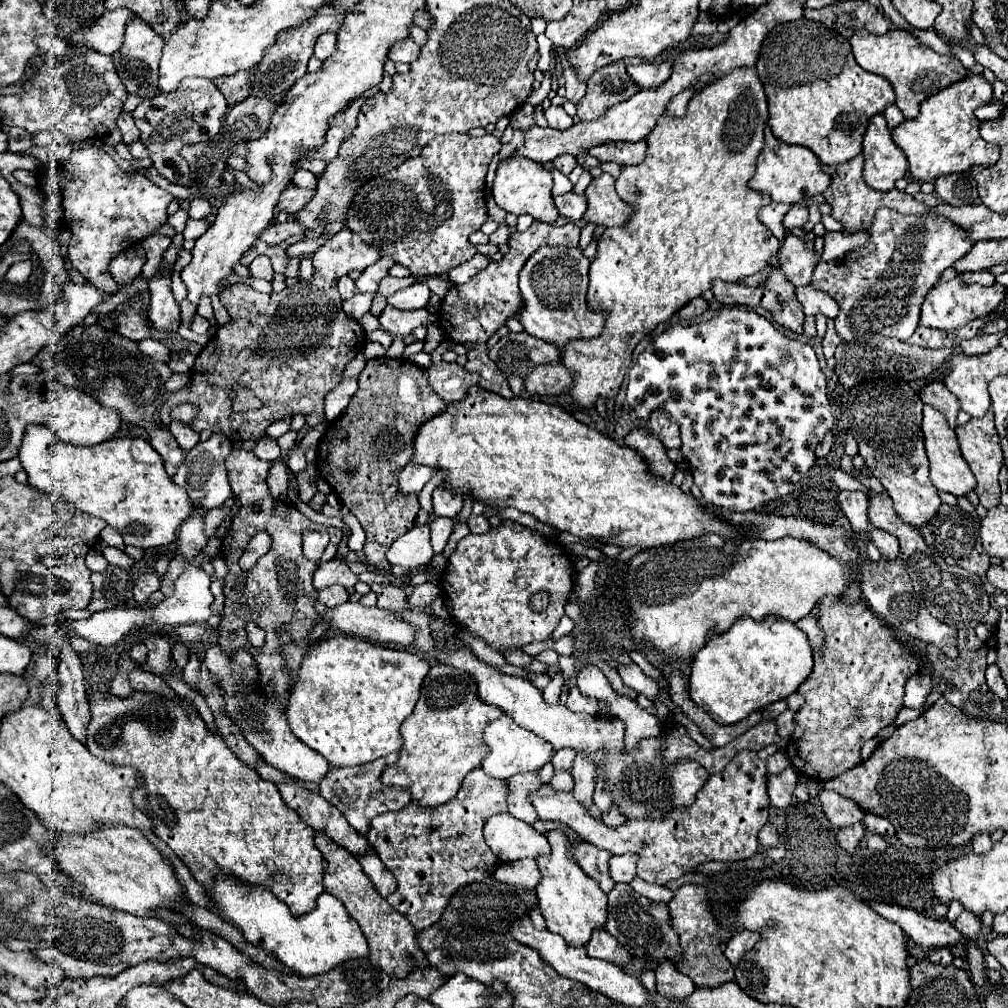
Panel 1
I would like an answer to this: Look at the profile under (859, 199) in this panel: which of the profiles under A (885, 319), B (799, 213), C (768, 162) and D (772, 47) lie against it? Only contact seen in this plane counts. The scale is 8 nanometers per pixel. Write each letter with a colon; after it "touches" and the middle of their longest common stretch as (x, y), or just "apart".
A: touches (894, 210)
B: apart
C: touches (830, 179)
D: touches (841, 162)

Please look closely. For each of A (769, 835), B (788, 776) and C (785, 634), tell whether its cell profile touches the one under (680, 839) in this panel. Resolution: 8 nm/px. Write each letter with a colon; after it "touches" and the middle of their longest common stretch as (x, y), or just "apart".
A: touches (758, 833)
B: touches (766, 790)
C: apart

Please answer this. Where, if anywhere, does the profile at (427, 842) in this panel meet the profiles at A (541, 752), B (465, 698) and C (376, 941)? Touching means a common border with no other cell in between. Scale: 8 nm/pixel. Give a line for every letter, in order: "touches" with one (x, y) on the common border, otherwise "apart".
A: touches (492, 776)
B: touches (451, 798)
C: touches (401, 914)

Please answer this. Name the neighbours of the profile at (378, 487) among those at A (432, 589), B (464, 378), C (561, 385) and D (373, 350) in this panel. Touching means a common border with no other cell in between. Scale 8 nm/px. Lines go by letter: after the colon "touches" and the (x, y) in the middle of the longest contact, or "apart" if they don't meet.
A: apart
B: touches (433, 390)
C: apart
D: touches (376, 358)

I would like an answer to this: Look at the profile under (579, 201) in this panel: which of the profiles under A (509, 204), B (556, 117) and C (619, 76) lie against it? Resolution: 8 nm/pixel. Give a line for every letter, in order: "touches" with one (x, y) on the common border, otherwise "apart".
A: touches (555, 206)
B: apart
C: apart

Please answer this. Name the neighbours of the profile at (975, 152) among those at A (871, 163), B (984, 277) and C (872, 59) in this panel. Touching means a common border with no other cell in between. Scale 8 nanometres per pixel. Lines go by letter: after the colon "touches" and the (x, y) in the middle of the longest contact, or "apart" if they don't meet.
A: touches (900, 150)
B: apart
C: touches (934, 93)

